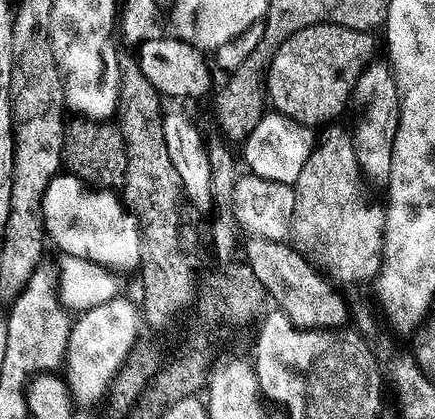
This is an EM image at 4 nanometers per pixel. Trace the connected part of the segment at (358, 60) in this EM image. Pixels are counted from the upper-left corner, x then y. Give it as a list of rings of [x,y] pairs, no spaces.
[[[332,22],[317,24],[295,33],[286,43],[277,47],[277,56],[268,70],[267,99],[269,103],[273,102],[272,110],[314,129],[320,128],[320,123],[329,123],[332,119],[339,118],[354,102],[357,82],[377,51],[377,43],[373,38],[372,34],[349,31],[345,26]]]

